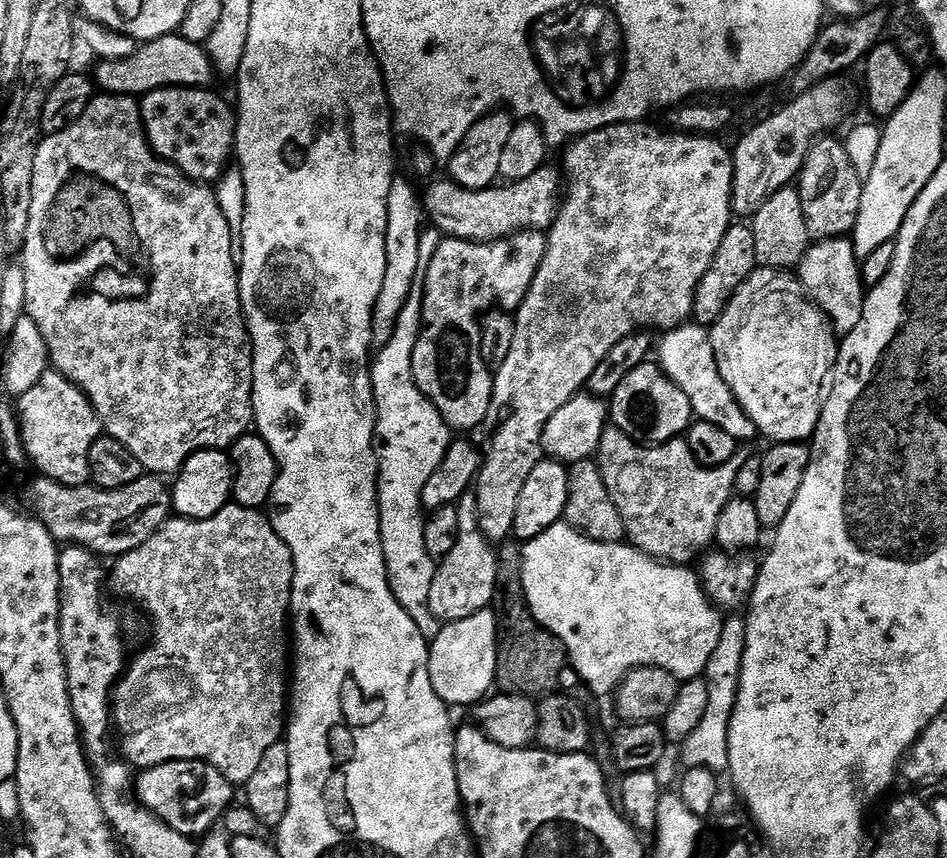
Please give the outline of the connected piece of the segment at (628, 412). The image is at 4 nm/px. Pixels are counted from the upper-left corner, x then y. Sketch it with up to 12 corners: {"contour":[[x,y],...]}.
{"contour":[[659,363],[614,390],[610,420],[638,444],[665,444],[694,423],[690,398]]}

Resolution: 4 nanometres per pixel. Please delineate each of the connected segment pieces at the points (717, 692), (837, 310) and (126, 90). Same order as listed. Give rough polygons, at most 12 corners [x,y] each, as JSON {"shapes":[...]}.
{"shapes":[[[724,620],[704,679],[710,705],[681,743],[685,769],[729,766],[747,621]],[[851,239],[815,241],[803,291],[837,333],[862,322],[866,285]],[[173,34],[125,60],[100,60],[105,93],[143,98],[163,88],[207,89],[212,59]]]}

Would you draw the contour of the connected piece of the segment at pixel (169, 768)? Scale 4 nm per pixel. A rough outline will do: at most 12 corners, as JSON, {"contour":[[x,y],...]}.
{"contour":[[213,764],[143,769],[134,795],[178,834],[206,835],[234,804]]}

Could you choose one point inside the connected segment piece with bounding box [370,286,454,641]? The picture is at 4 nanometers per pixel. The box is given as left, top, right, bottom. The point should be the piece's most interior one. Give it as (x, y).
(413, 437)

